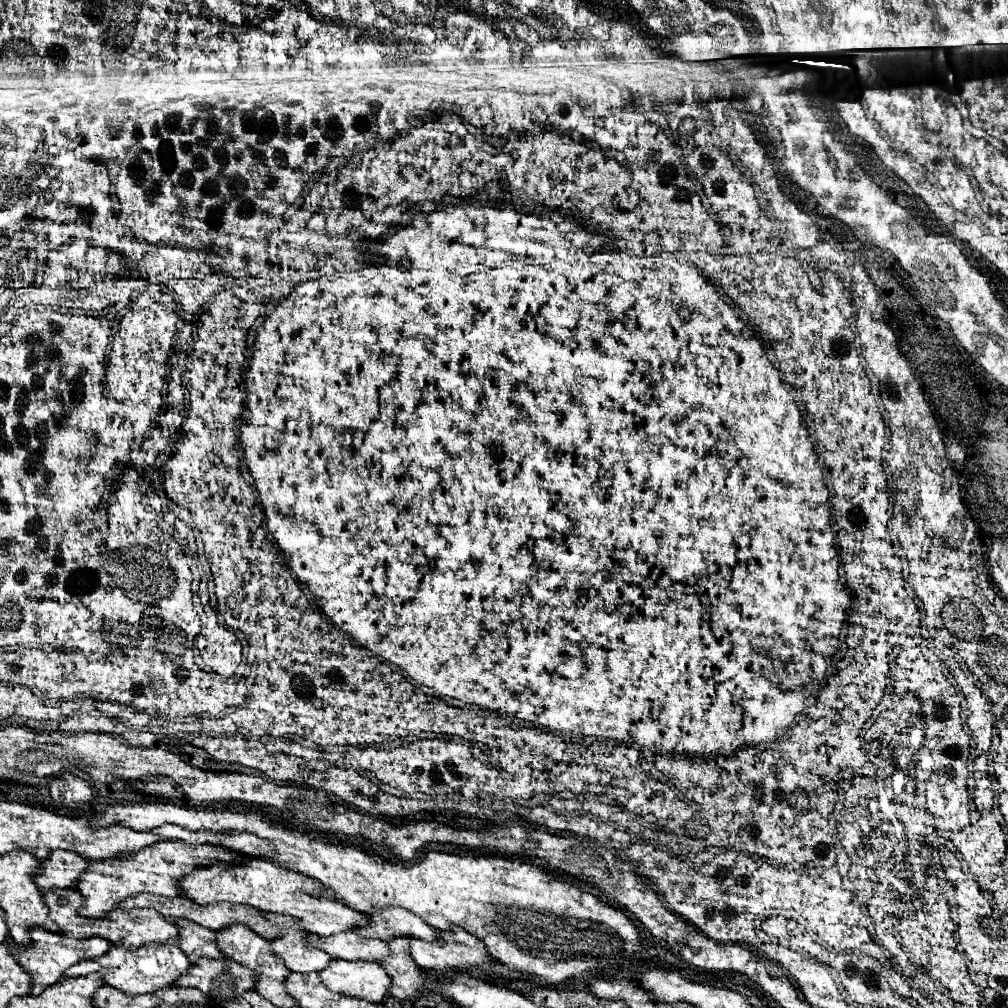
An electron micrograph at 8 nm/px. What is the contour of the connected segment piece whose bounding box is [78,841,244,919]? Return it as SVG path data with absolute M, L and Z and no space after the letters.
M158 841L132 857L126 859L106 859L106 861L90 861L92 865L86 869L86 873L78 881L78 891L82 893L84 907L80 913L84 917L94 917L100 919L108 915L114 907L118 907L120 901L134 897L138 893L152 893L152 895L166 895L166 897L184 897L184 891L180 889L180 881L192 873L192 869L198 867L208 867L210 863L228 863L228 861L238 861L242 859L242 853L216 847L216 845L198 845L190 847L184 841Z

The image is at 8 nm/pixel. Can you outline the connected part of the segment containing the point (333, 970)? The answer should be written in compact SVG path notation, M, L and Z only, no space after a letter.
M338 959L324 971L320 971L324 985L342 995L360 997L366 1001L382 1003L392 987L392 977L380 963L368 961L344 961Z

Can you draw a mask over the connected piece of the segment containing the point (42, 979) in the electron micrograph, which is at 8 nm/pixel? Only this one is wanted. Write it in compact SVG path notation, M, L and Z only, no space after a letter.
M34 927L30 931L32 945L30 947L18 947L12 937L8 937L8 945L12 945L12 953L16 953L18 963L32 975L32 995L40 995L46 987L58 983L64 979L64 971L72 965L76 965L82 959L92 959L104 955L112 945L104 941L102 937L88 937L88 939L74 939L74 937L64 937L60 933L50 933L40 927Z

